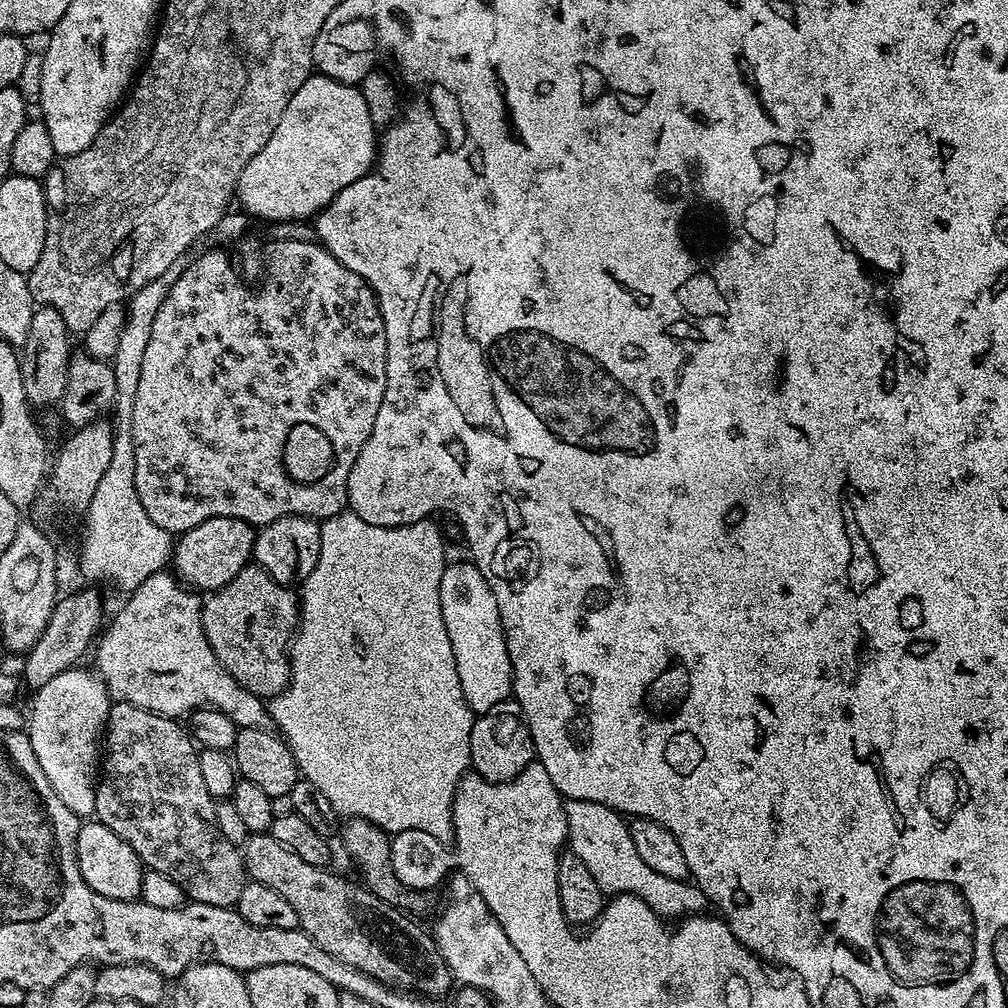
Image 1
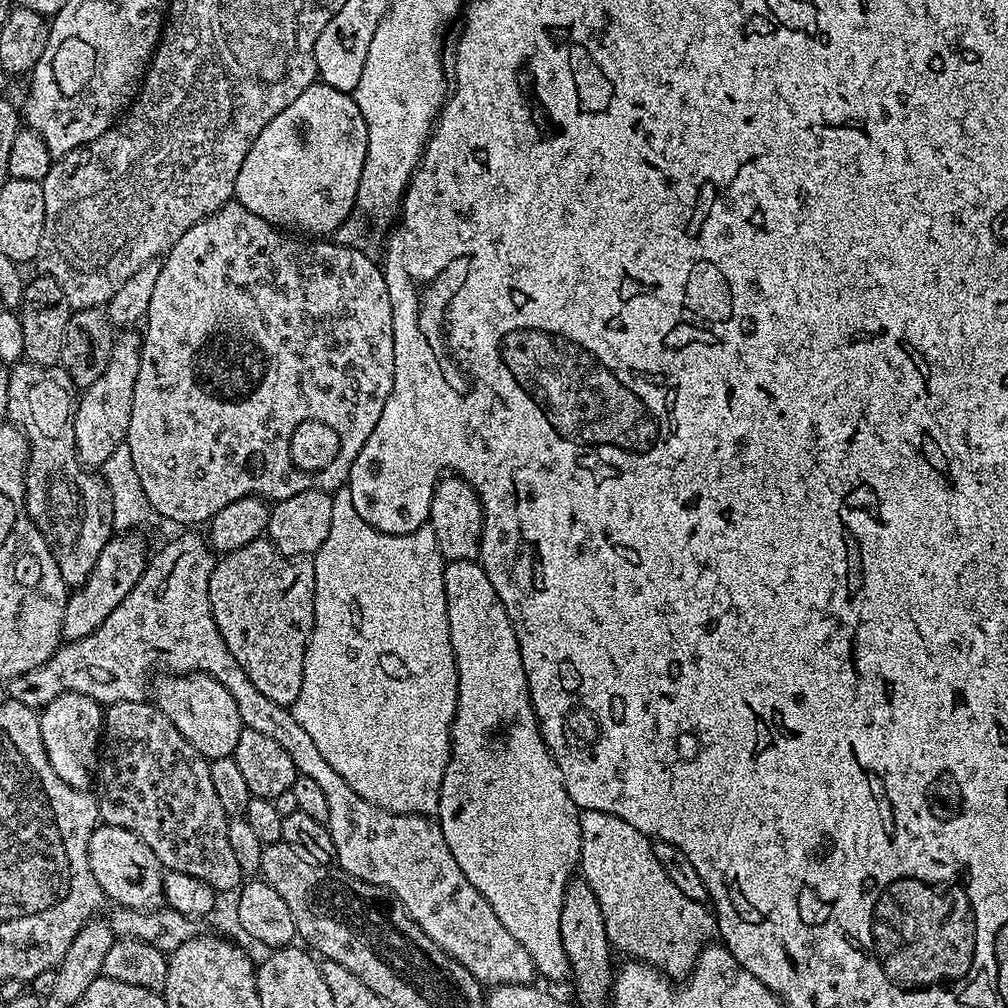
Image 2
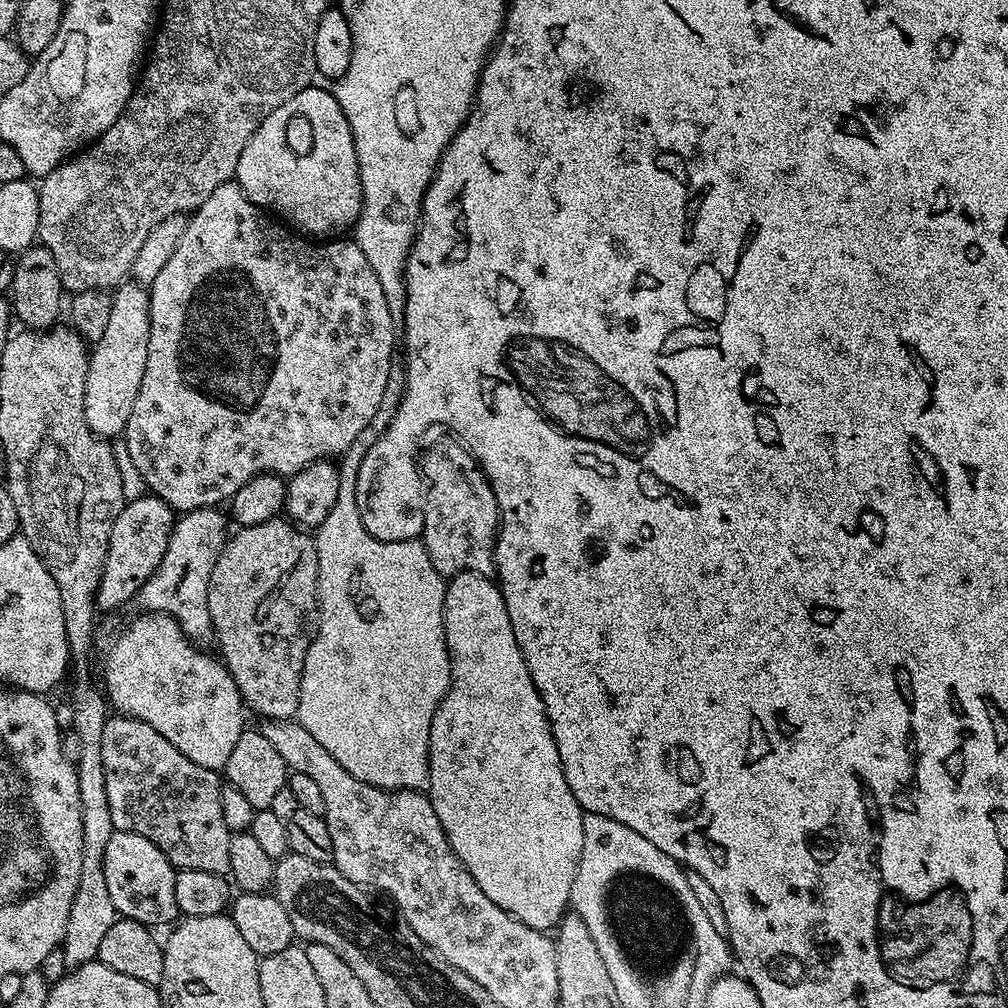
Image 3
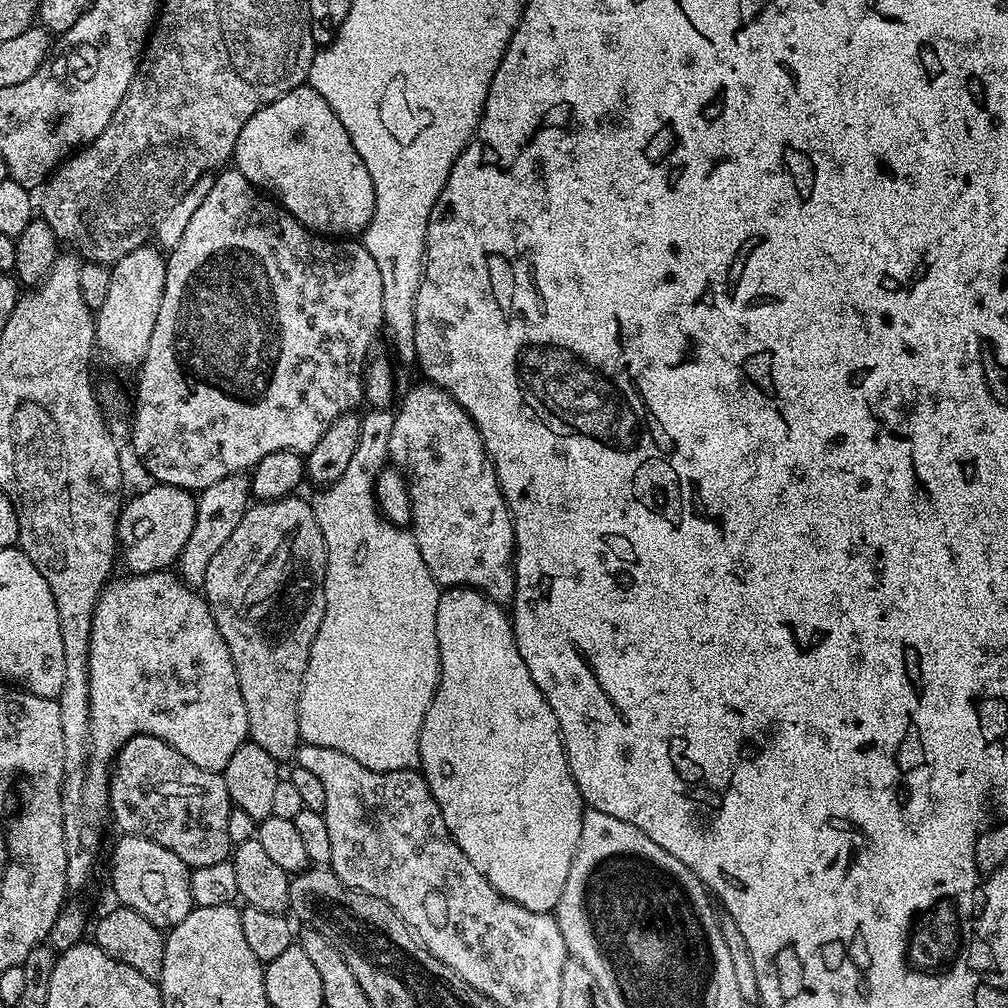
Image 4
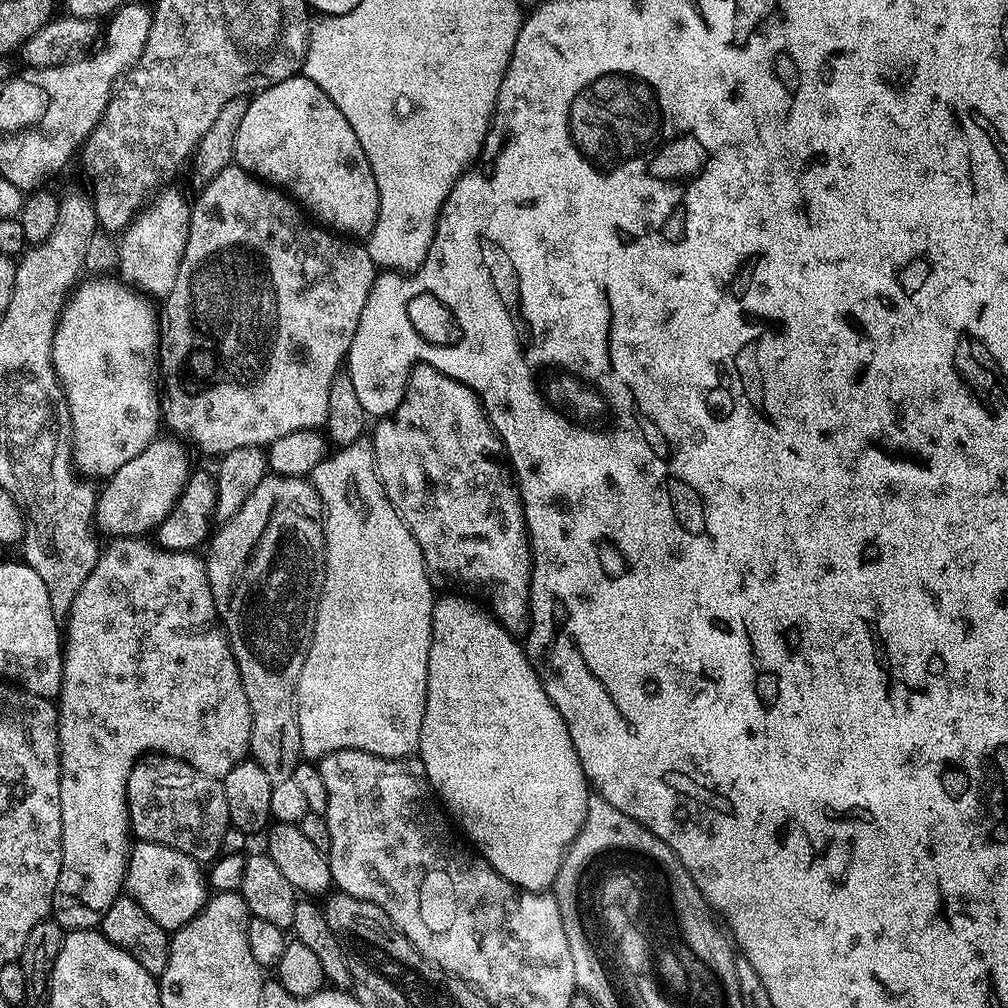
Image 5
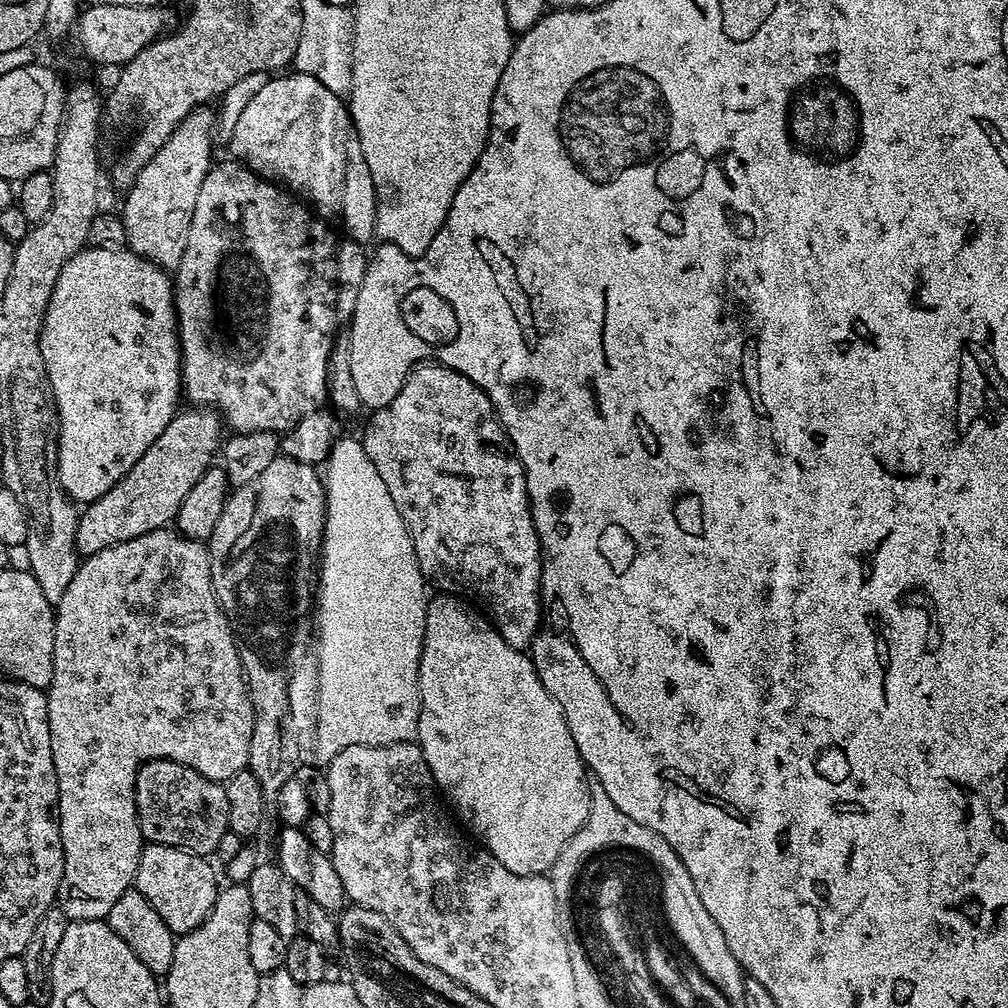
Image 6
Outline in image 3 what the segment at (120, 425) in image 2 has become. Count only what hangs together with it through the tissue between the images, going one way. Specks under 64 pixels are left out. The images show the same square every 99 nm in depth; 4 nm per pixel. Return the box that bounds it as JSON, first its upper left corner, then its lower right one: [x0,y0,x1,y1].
[84,282,150,438]

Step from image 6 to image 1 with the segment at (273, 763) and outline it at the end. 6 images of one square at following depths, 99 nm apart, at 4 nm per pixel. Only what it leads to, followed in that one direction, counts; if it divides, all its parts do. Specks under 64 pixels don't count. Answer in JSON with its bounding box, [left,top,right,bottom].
[200,566,300,698]

